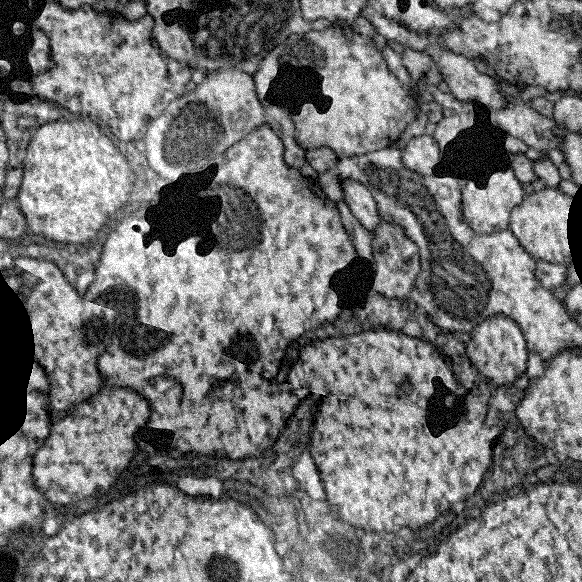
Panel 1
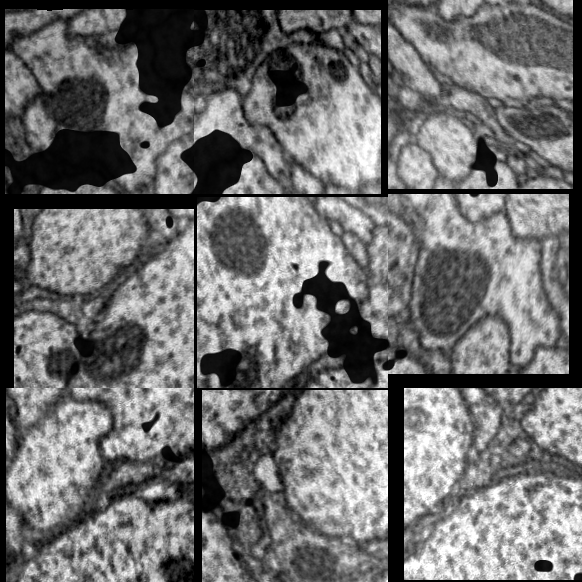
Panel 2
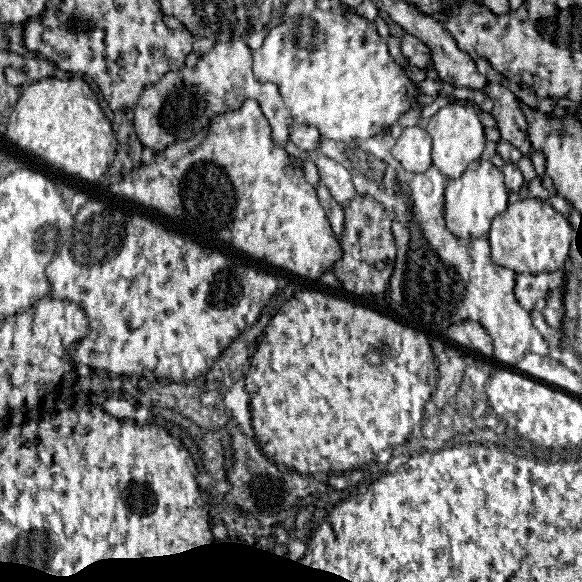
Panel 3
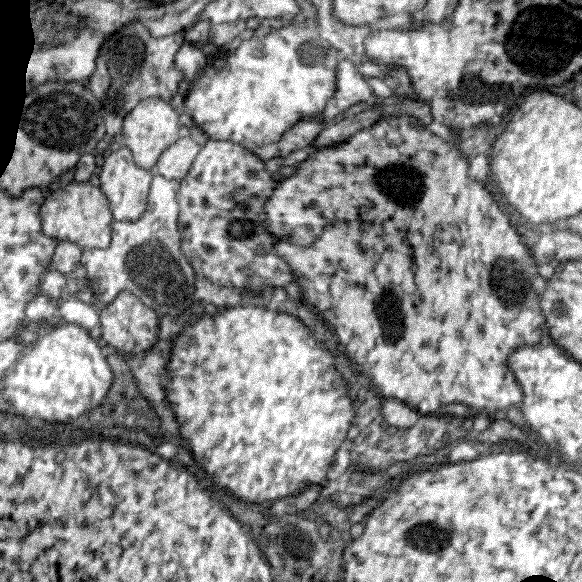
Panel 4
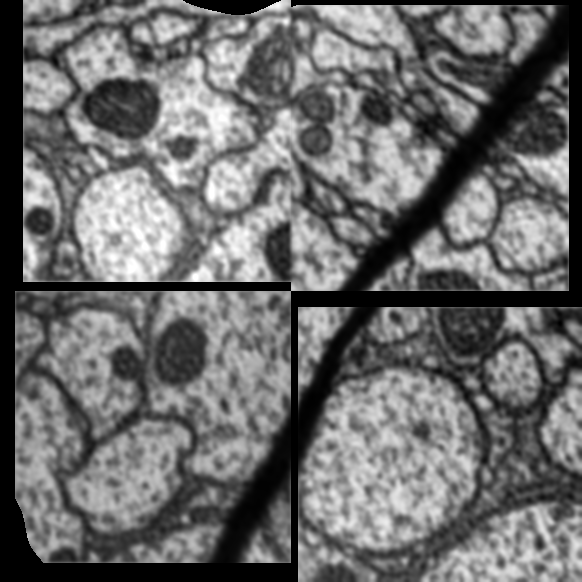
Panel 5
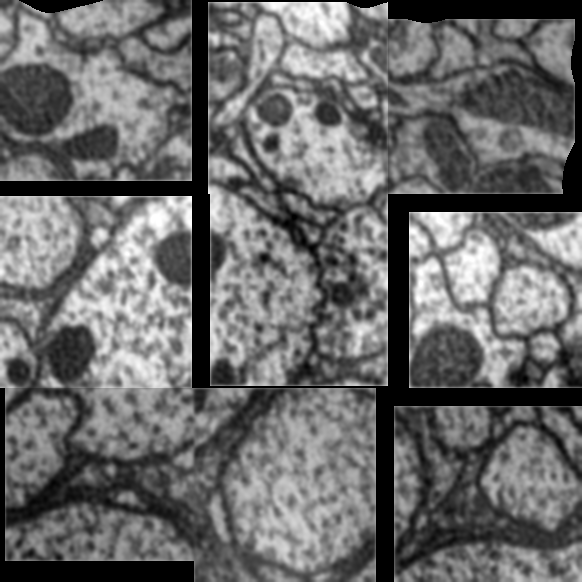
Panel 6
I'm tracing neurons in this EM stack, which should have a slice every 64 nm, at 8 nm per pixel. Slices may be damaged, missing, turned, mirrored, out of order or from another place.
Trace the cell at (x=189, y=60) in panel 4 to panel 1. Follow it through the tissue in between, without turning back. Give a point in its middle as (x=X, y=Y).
(x=467, y=83)

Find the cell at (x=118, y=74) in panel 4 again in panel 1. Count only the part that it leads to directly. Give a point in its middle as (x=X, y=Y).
(x=521, y=121)

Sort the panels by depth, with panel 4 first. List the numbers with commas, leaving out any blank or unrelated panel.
4, 6, 5, 2, 3, 1

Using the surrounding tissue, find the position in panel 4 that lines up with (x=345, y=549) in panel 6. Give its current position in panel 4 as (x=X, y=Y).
(x=224, y=476)

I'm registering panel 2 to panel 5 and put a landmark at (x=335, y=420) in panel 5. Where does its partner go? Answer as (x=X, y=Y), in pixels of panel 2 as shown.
(x=322, y=409)

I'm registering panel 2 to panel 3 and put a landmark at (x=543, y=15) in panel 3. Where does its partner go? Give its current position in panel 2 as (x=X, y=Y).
(x=493, y=30)

